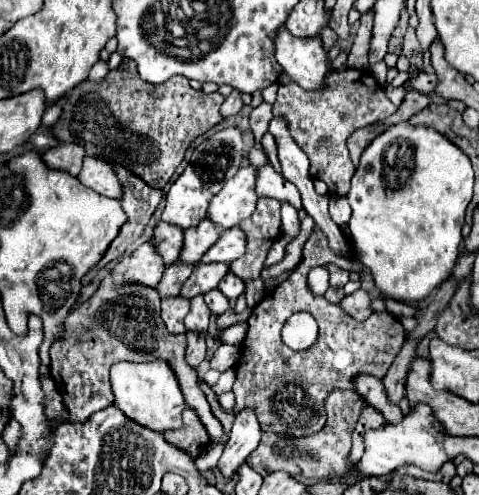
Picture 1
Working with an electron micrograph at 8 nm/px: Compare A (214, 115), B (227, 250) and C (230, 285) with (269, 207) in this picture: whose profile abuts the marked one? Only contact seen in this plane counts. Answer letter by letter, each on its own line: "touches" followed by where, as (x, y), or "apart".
A: apart
B: touches (245, 244)
C: touches (236, 275)

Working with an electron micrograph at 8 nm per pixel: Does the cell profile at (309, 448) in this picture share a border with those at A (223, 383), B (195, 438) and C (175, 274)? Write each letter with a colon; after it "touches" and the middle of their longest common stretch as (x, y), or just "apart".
A: apart
B: apart
C: apart

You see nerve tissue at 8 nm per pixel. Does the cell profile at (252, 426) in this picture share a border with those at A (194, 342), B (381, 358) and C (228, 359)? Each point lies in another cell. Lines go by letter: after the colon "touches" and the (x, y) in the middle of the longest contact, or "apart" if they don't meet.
A: apart
B: touches (256, 416)
C: apart

